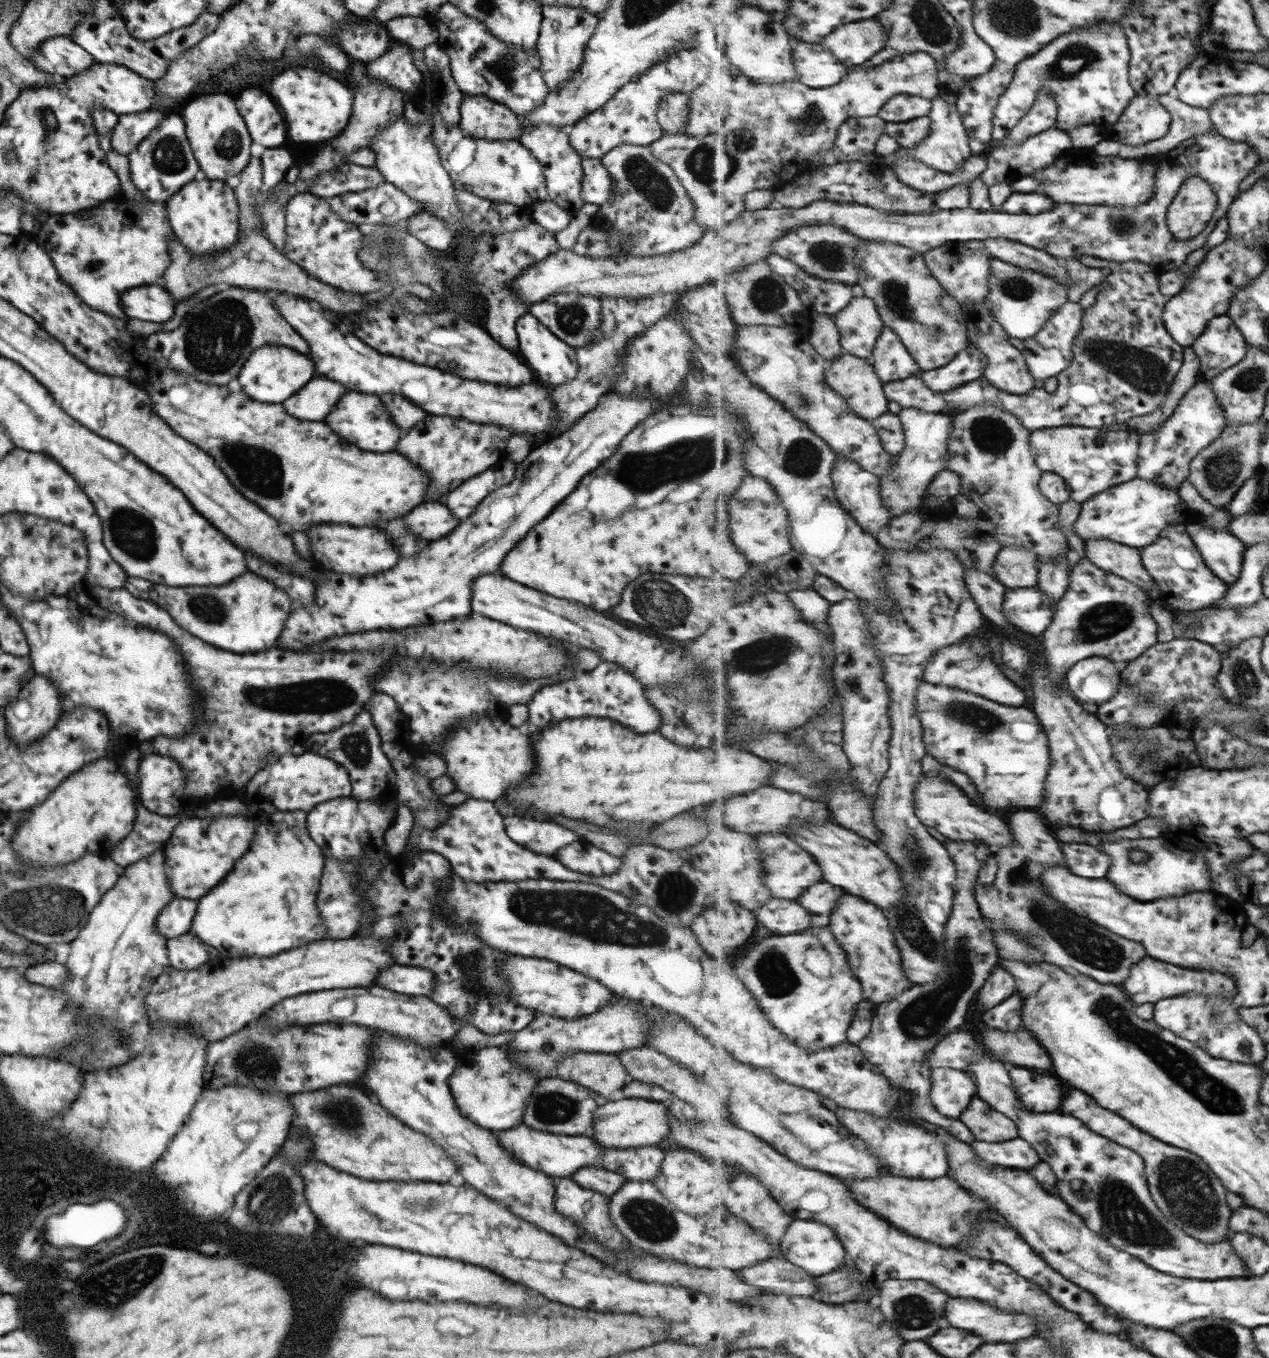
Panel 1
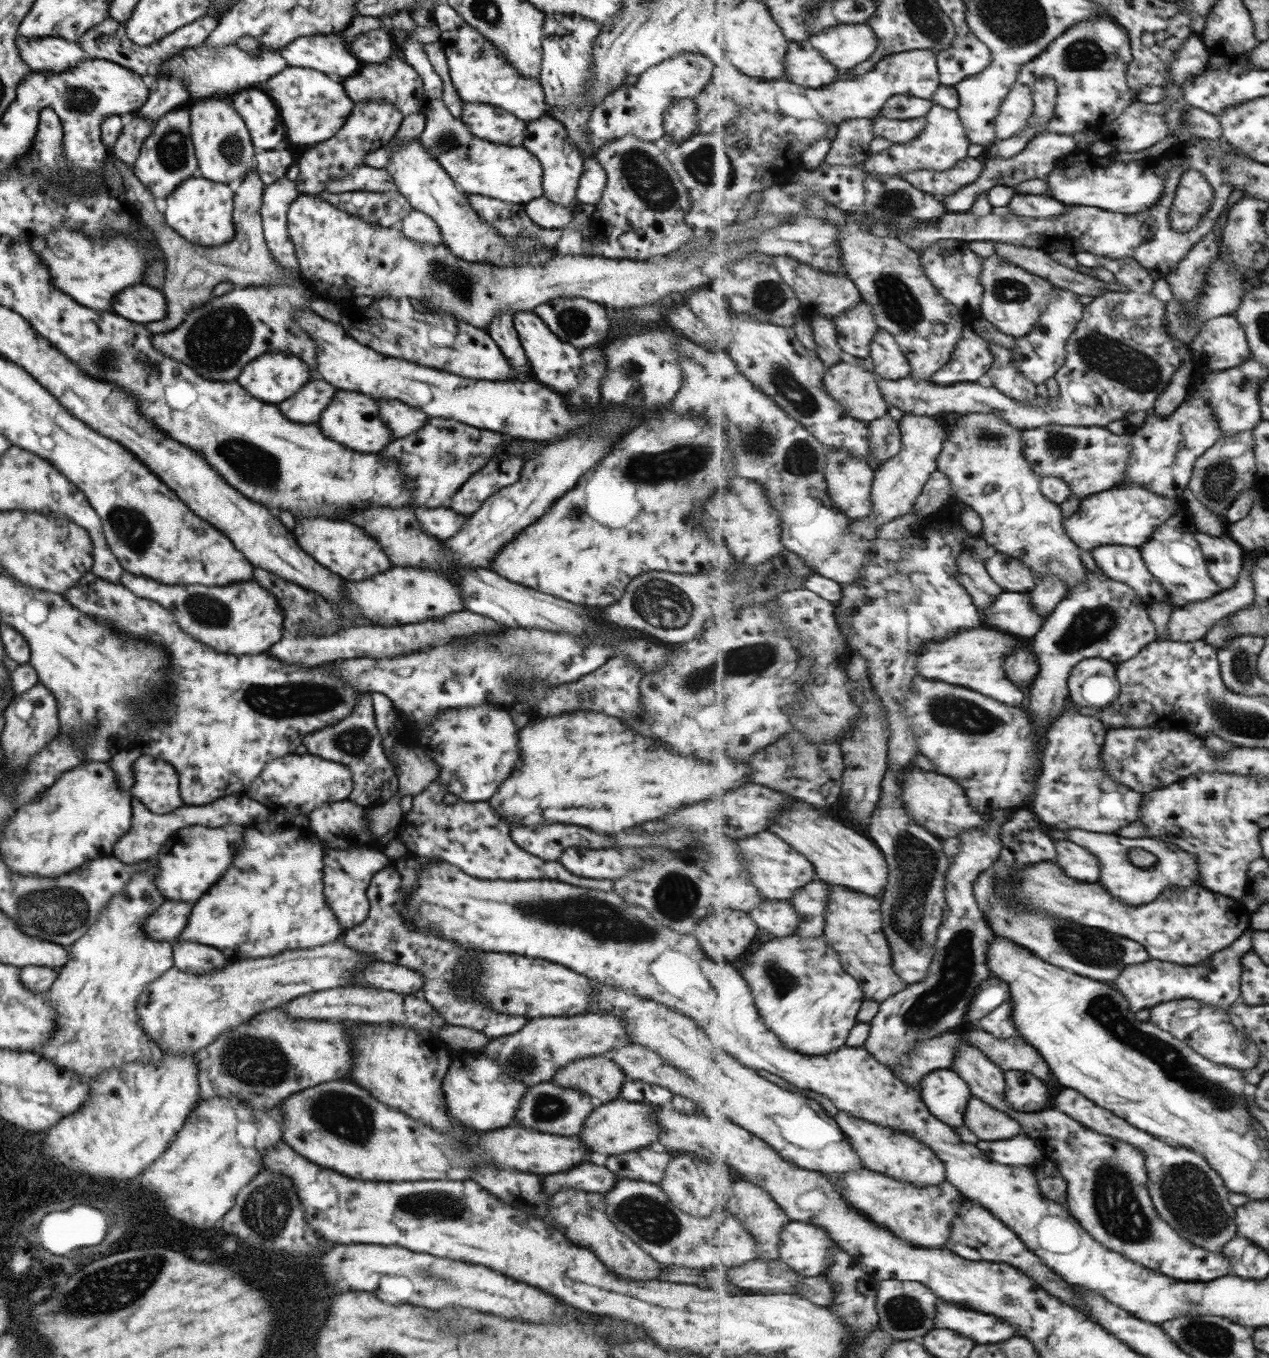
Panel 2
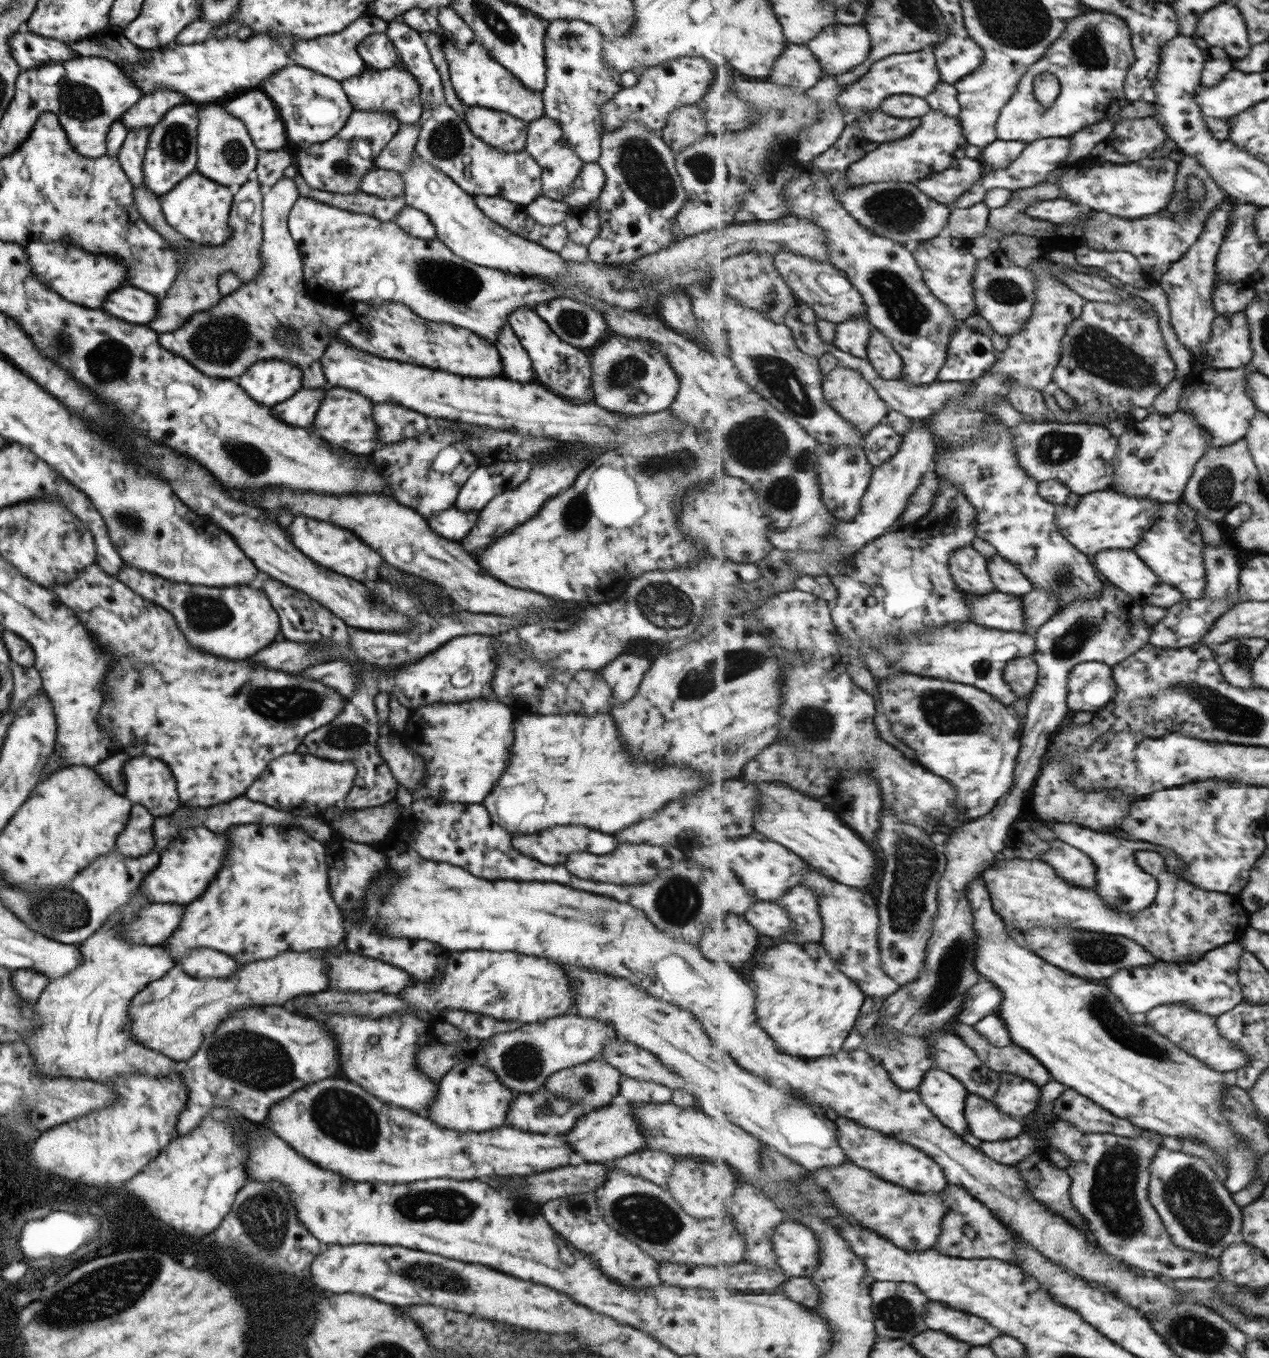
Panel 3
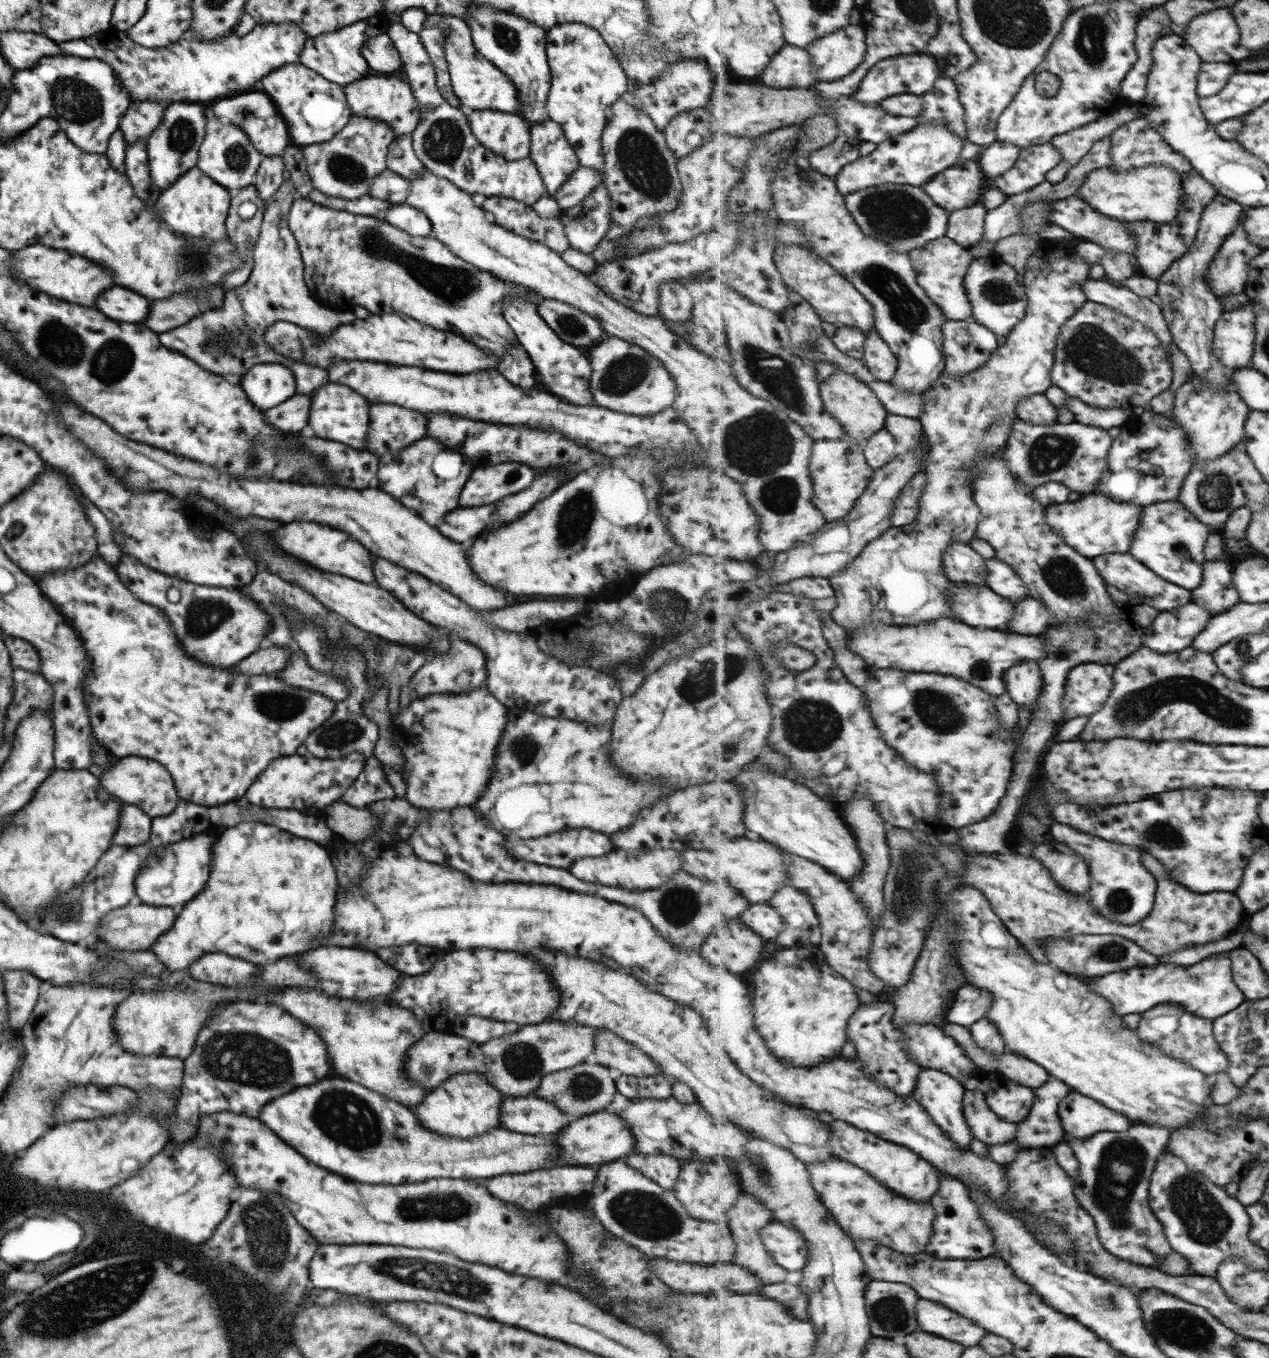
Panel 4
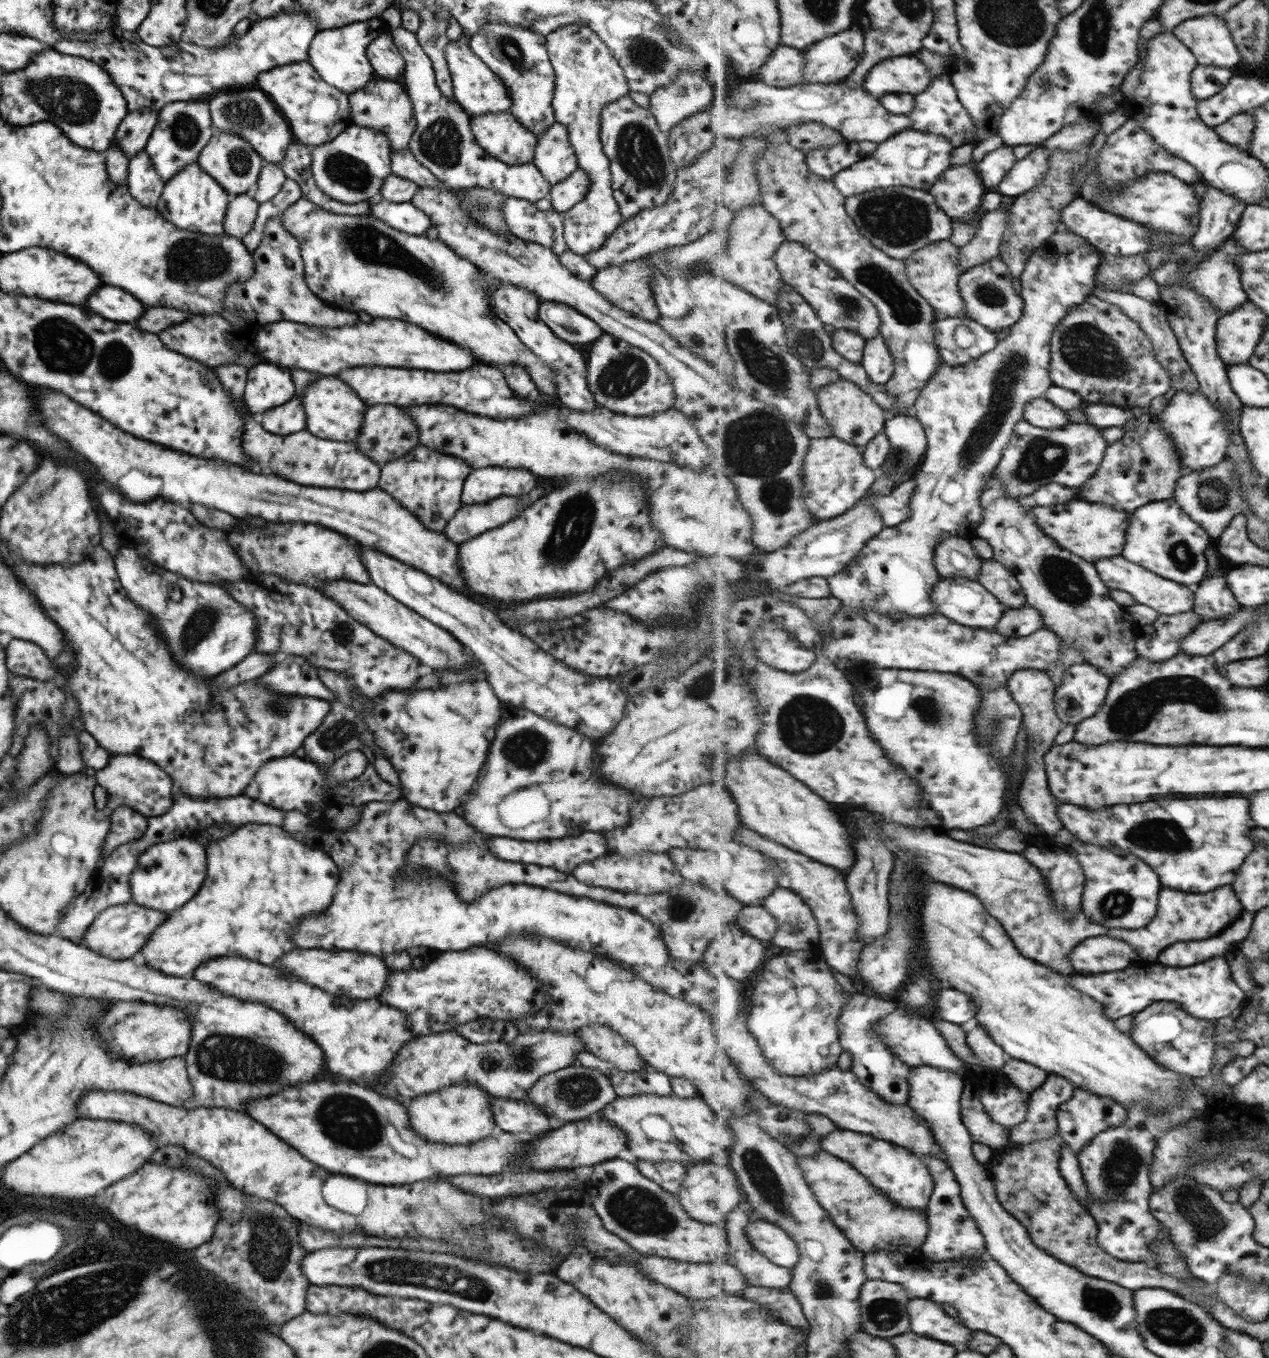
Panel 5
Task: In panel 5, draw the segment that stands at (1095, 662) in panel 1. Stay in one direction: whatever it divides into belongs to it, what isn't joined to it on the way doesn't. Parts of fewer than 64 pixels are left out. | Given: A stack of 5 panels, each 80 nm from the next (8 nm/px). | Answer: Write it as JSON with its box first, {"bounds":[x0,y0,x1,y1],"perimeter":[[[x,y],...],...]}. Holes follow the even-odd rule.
{"bounds":[1056,662,1113,724],"perimeter":[[[1087,662],[1071,665],[1056,691],[1058,715],[1067,724],[1078,724],[1102,710],[1113,679]]]}

